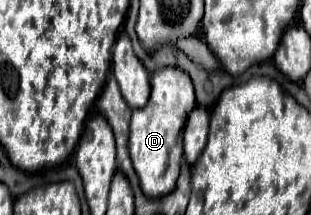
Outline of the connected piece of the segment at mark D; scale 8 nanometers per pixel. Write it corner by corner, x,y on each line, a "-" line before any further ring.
165,66
159,68
151,78
151,96
143,108
135,108
131,116
131,160
135,172
139,174
141,186
145,194
157,198
159,194
167,194
171,186
175,186
175,174
179,174
179,166
183,164
183,148
181,148
181,130
187,114
197,106
195,86
181,66

